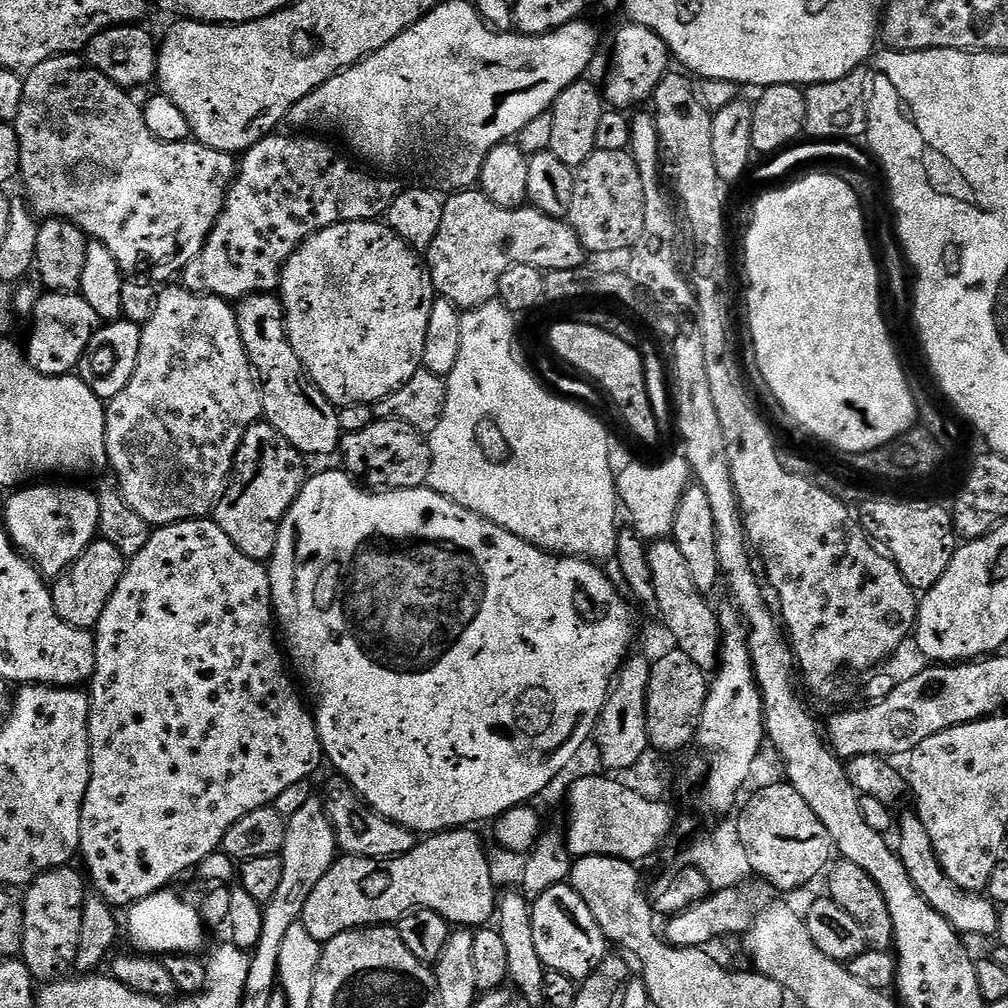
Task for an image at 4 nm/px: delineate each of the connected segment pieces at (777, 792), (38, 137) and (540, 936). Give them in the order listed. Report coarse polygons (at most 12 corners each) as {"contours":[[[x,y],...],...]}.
{"contours":[[[791,784],[738,812],[753,873],[792,892],[829,867],[830,834]],[[80,54],[24,76],[20,176],[121,272],[182,270],[233,153],[167,144]],[[571,883],[531,901],[545,969],[582,982],[609,955]]]}

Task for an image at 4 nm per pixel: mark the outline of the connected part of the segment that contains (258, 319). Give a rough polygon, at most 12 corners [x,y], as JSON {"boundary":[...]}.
{"boundary":[[279,295],[235,305],[263,419],[305,457],[335,453],[337,405],[294,354]]}

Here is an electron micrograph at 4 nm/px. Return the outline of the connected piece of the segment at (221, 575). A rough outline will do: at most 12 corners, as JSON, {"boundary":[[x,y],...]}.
{"boundary":[[155,529],[102,610],[78,856],[124,910],[325,754],[268,569]]}

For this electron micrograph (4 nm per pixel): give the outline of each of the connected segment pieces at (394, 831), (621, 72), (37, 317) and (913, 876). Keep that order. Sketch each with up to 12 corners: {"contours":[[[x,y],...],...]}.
{"contours":[[[343,776],[325,786],[337,849],[387,860],[417,833],[375,812]],[[625,23],[602,95],[616,110],[651,101],[670,71],[668,44]],[[45,291],[30,317],[28,365],[75,373],[98,321],[76,292]],[[899,813],[898,851],[922,898],[965,937],[995,937],[997,905],[938,862],[920,815]]]}

